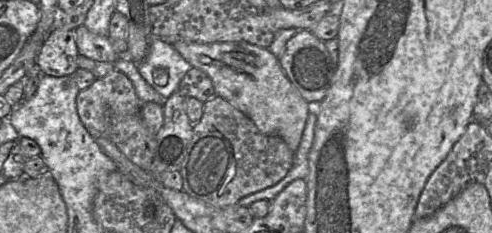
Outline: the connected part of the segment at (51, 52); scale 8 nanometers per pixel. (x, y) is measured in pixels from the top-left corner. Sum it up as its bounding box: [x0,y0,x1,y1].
[37,26,78,76]

